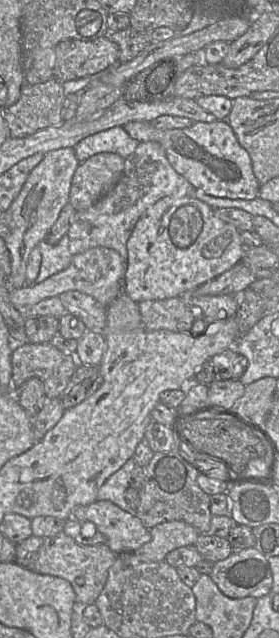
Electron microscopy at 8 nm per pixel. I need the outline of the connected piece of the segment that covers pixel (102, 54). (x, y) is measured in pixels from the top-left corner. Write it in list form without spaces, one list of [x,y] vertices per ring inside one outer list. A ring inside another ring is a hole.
[[[107,36],[92,41],[63,40],[55,47],[54,79],[60,83],[94,75],[115,64],[119,58],[119,47]]]

